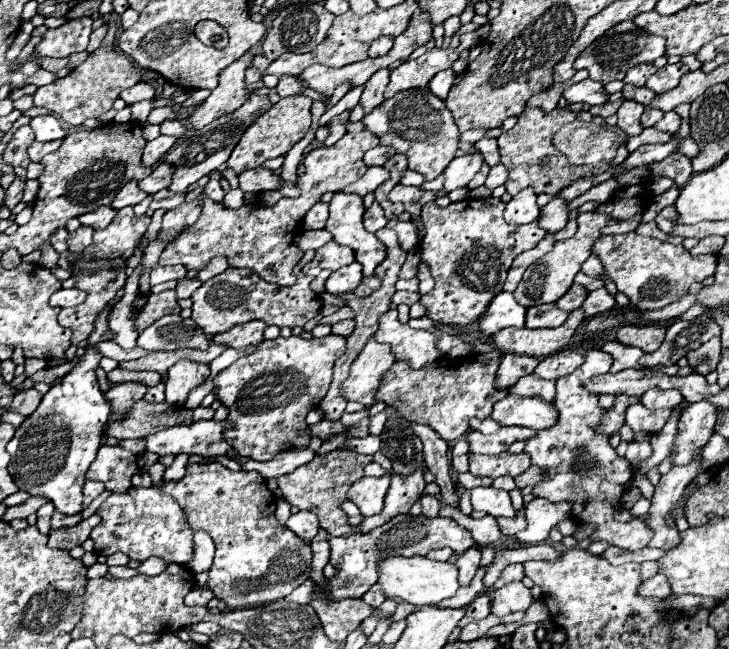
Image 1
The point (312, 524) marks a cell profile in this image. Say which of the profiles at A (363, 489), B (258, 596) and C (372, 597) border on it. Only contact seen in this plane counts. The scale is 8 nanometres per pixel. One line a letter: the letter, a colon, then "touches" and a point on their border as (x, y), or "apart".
A: apart
B: touches (295, 534)
C: apart

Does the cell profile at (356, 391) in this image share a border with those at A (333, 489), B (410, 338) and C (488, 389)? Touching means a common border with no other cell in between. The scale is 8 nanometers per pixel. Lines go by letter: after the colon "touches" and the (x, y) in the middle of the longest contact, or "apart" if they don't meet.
A: apart
B: touches (386, 344)
C: touches (381, 378)

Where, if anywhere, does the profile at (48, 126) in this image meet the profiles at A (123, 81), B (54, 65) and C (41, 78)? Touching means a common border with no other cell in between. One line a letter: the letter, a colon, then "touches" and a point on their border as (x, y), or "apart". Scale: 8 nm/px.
A: touches (56, 116)
B: apart
C: apart

